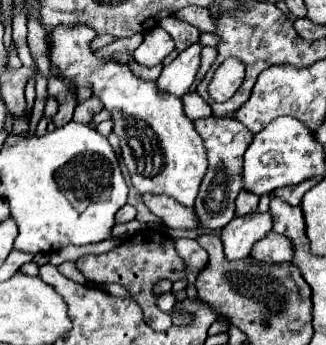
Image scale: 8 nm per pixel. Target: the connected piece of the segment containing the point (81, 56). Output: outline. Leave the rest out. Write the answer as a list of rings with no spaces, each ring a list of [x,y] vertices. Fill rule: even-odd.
[[[86,25],[56,27],[50,35],[50,61],[62,69],[62,77],[68,77],[76,85],[92,85],[94,95],[104,103],[104,109],[112,113],[114,133],[122,141],[122,159],[132,175],[134,187],[140,193],[168,195],[184,207],[194,207],[208,169],[208,157],[202,137],[182,111],[182,101],[158,93],[154,81],[146,83],[138,79],[128,65],[116,61],[104,63],[104,59],[90,49],[94,37],[96,33]]]

